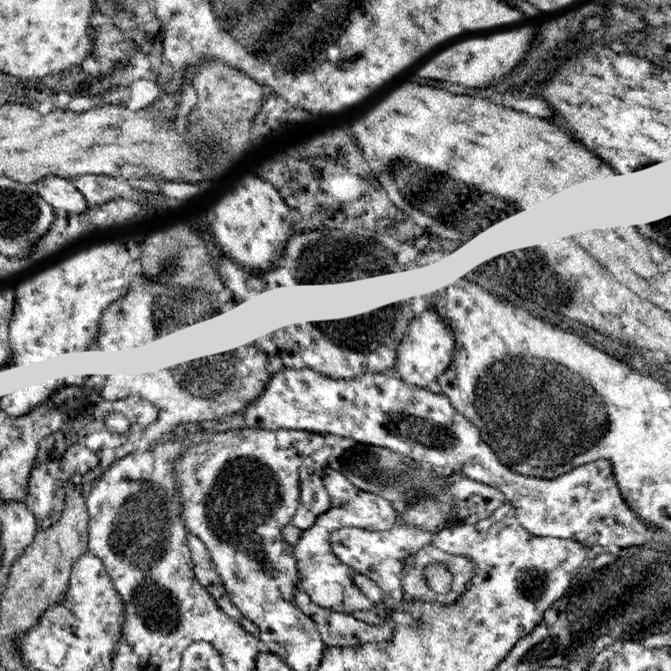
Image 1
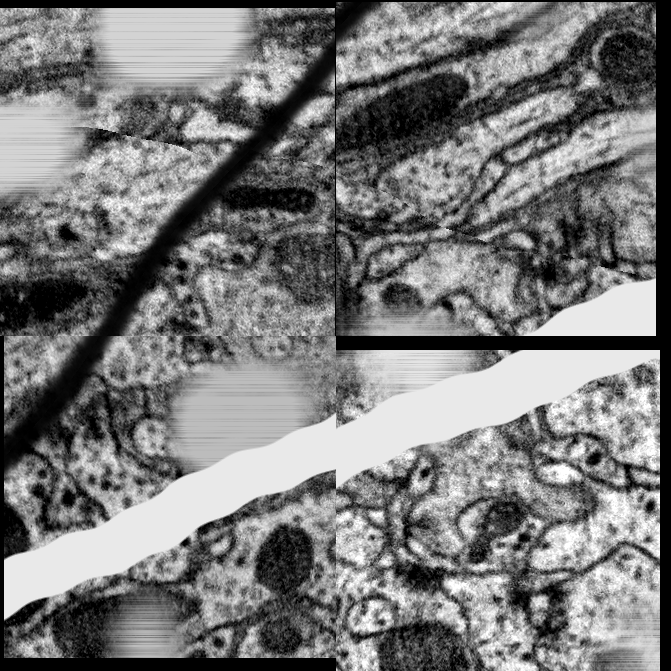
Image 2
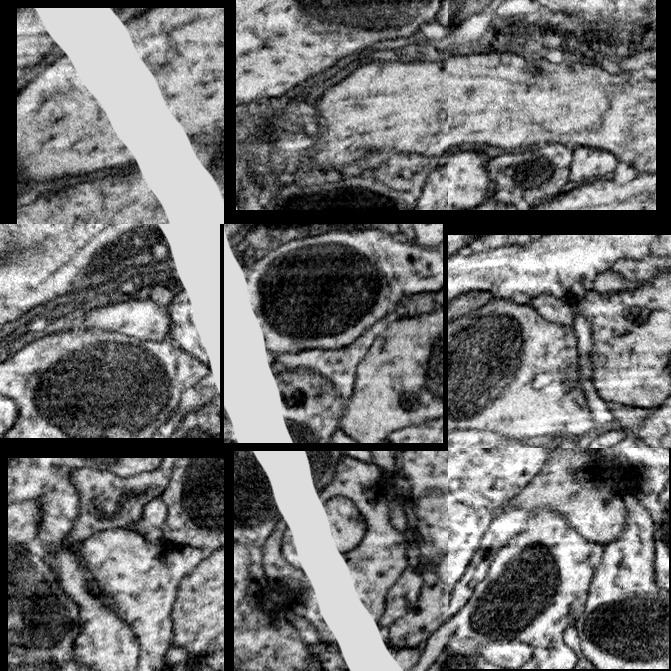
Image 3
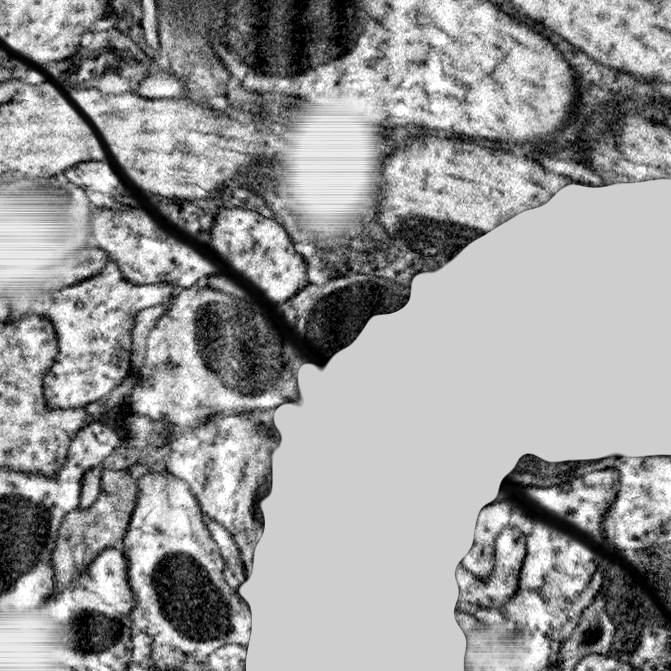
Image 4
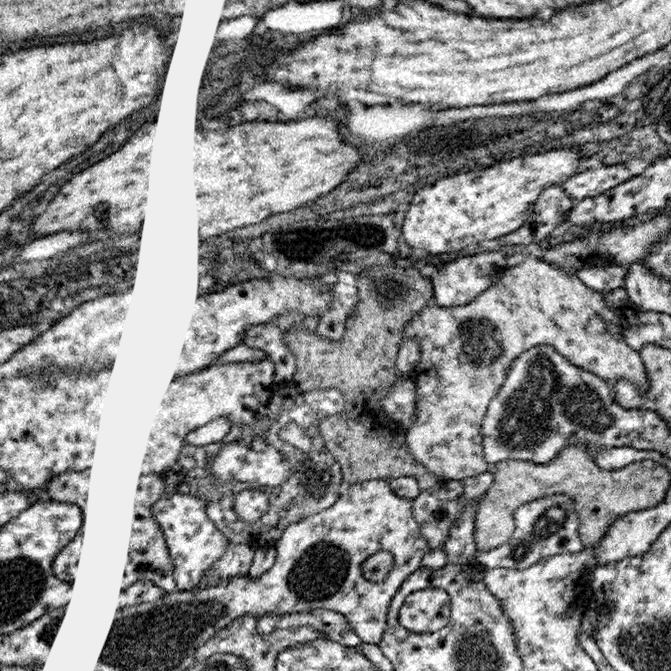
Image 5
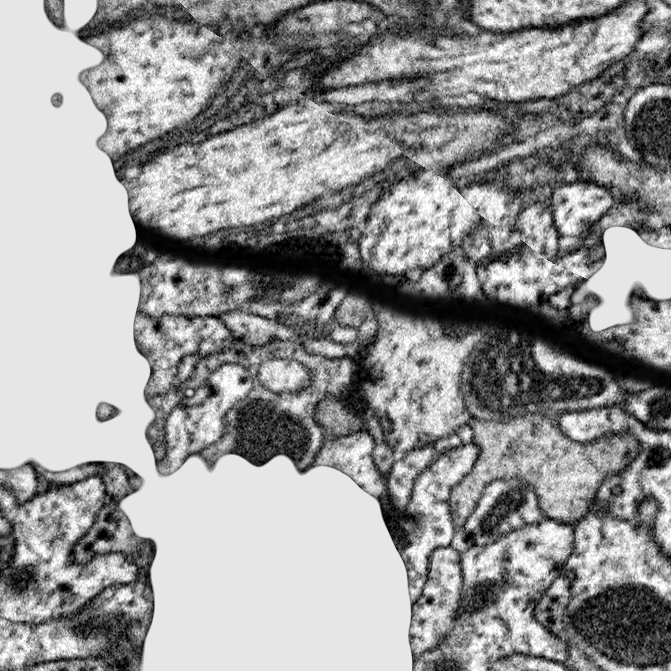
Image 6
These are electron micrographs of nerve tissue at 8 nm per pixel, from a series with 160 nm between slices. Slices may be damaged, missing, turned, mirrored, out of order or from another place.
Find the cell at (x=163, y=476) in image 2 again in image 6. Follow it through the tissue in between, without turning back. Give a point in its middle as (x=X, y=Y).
(x=199, y=421)

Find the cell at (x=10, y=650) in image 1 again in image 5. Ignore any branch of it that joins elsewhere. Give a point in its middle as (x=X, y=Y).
(x=603, y=497)

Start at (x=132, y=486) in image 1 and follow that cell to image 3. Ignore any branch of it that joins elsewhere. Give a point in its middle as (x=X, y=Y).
(x=537, y=587)

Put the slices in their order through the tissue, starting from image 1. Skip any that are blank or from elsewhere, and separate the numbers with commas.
1, 4, 3, 6, 5, 2

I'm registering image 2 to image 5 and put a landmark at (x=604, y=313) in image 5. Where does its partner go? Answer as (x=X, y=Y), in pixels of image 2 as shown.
(x=517, y=270)

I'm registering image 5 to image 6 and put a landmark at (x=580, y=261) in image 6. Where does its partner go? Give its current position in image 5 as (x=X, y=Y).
(x=608, y=227)

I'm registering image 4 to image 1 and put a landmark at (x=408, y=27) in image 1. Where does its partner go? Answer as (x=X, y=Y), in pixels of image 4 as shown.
(x=376, y=27)

